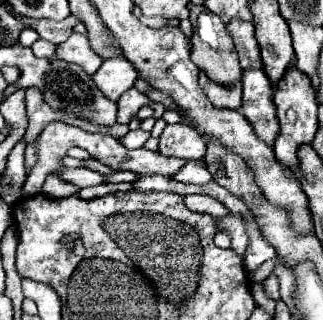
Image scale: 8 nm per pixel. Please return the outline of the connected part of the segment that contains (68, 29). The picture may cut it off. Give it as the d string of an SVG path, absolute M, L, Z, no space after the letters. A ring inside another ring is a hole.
M68 16L66 20L38 20L34 22L34 30L40 34L40 38L52 42L52 44L62 44L68 40L68 36L72 34L72 28L78 20L74 16Z

